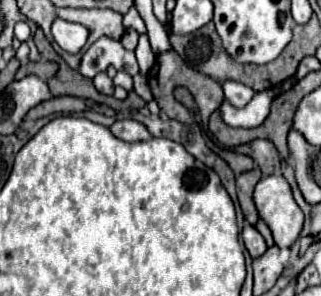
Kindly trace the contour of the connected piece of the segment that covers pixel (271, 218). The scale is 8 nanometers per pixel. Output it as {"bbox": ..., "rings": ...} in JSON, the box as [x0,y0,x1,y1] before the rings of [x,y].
{"bbox":[254,173,304,249],"rings":[[[280,173],[262,177],[254,189],[254,203],[260,219],[270,227],[274,243],[280,249],[290,247],[302,231],[304,213],[296,205],[288,181]]]}

